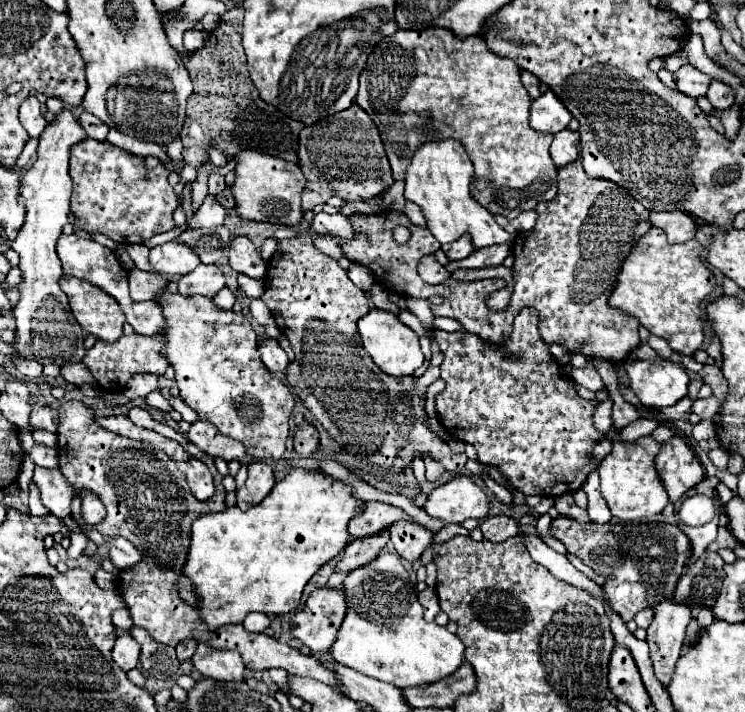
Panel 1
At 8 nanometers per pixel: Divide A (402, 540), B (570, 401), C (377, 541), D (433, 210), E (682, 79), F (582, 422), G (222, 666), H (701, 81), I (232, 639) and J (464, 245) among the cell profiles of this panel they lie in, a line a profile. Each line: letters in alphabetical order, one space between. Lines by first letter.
A
B F
C
D
E H
G
I
J

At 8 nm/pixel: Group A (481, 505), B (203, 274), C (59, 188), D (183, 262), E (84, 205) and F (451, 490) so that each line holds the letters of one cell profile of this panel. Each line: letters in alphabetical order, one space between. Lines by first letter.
A F
B
C
D
E

